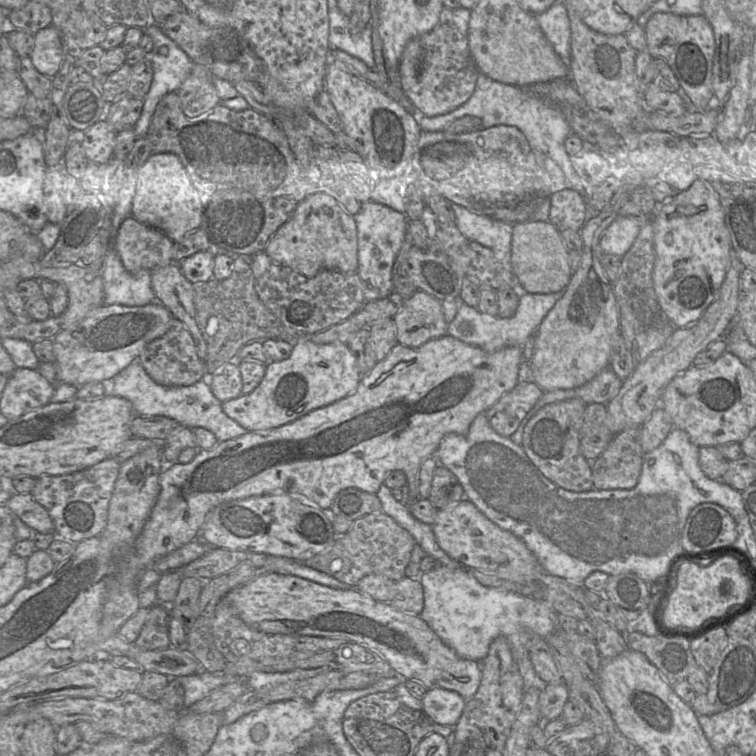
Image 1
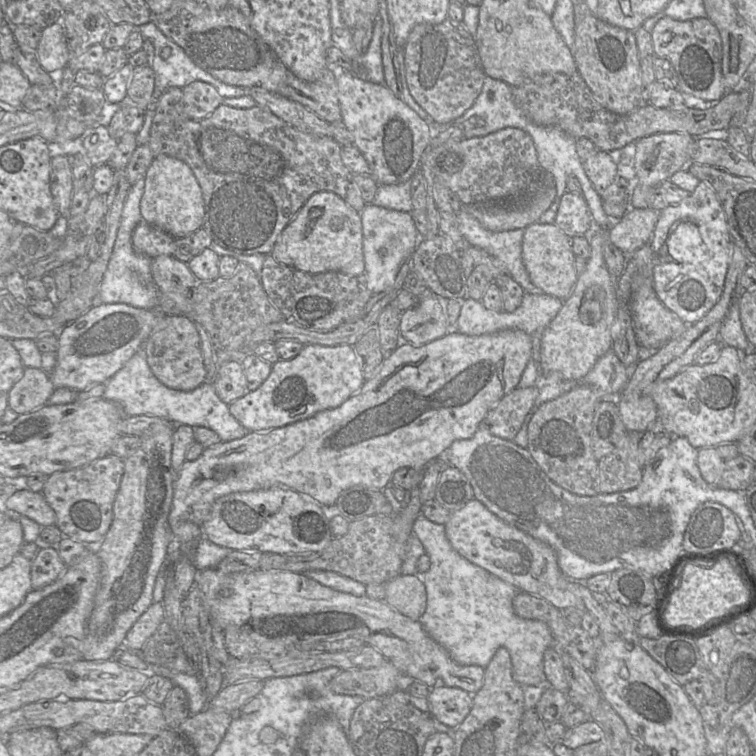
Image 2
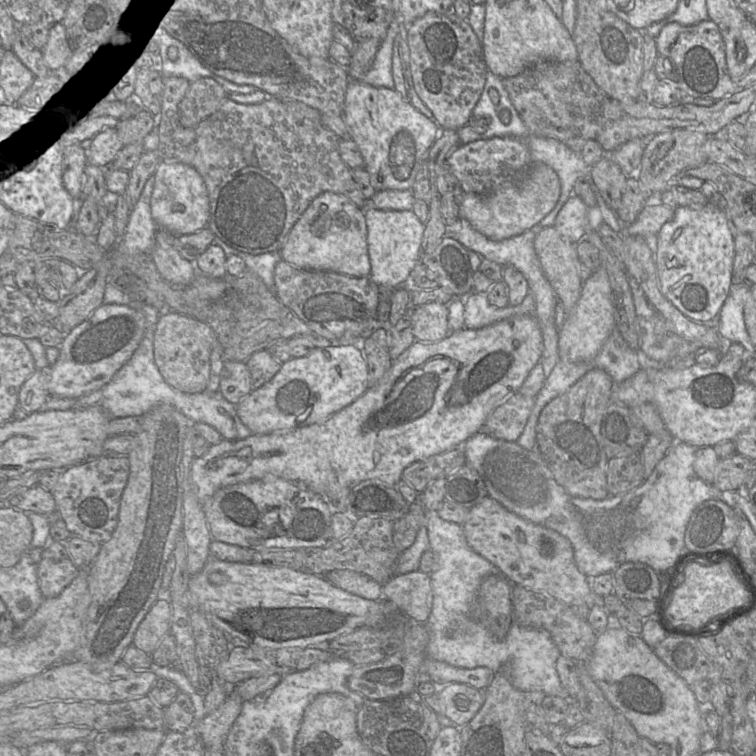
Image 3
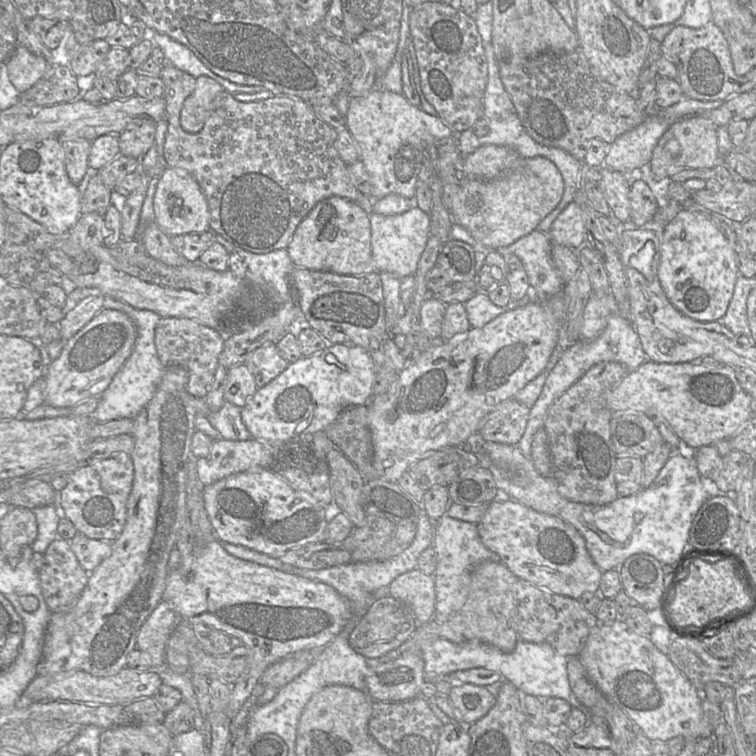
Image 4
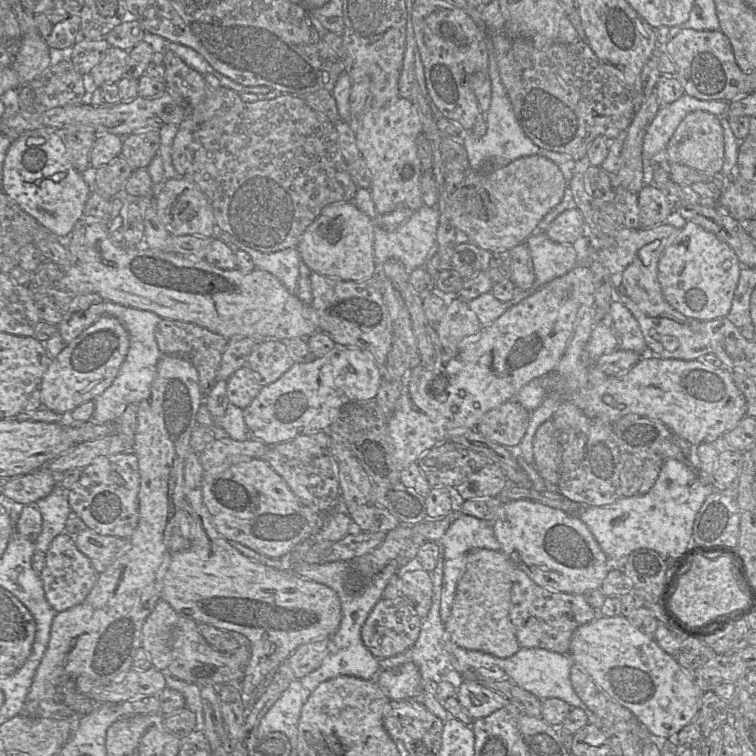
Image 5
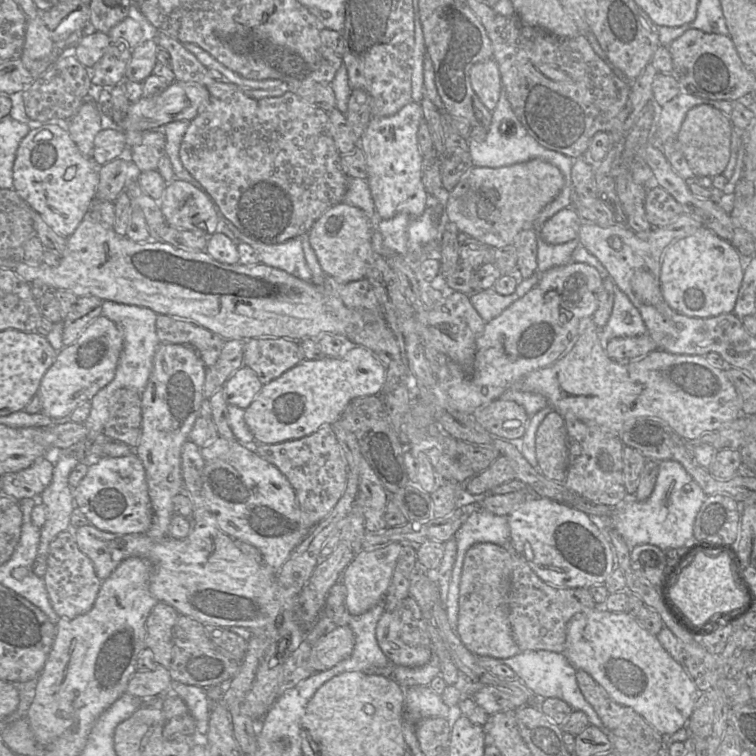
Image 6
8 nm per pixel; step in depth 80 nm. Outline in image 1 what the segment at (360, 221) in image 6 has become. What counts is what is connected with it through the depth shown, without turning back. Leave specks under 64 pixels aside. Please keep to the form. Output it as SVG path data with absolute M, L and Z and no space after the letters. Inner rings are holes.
M324 193L313 194L299 203L263 252L273 262L306 277L314 277L322 270L357 273L358 237L354 216L349 215L333 197Z

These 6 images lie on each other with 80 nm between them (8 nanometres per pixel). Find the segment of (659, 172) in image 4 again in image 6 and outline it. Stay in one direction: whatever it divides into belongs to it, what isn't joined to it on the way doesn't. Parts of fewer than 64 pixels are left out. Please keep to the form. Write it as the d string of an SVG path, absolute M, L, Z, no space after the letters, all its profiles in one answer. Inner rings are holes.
M698 105L689 110L676 140L696 177L721 175L730 159L733 125L729 116L710 105Z

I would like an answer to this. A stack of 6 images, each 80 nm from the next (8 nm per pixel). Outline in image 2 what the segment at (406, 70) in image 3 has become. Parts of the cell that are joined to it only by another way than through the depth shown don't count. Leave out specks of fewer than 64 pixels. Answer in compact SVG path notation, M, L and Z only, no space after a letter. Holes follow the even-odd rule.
M392 32L390 34L383 34L381 40L381 54L382 63L385 76L385 85L393 92L393 94L407 104L411 109L413 109L423 120L427 123L436 122L433 118L415 101L412 97L405 78L405 66L404 66L404 47L397 46L395 43L394 35Z

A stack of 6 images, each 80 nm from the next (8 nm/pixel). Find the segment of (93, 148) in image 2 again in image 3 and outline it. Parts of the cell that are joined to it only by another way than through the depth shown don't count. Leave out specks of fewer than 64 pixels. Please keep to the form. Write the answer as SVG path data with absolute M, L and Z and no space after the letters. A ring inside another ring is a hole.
M114 128L103 130L82 145L86 150L88 163L99 168L109 167L124 146Z

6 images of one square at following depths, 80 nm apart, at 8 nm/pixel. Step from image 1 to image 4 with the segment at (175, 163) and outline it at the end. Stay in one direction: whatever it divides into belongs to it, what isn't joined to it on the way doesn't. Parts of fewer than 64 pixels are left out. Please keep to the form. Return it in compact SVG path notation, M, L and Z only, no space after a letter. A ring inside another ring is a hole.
M166 167L162 171L158 178L153 205L155 222L169 237L210 230L208 201L195 178L182 169Z

